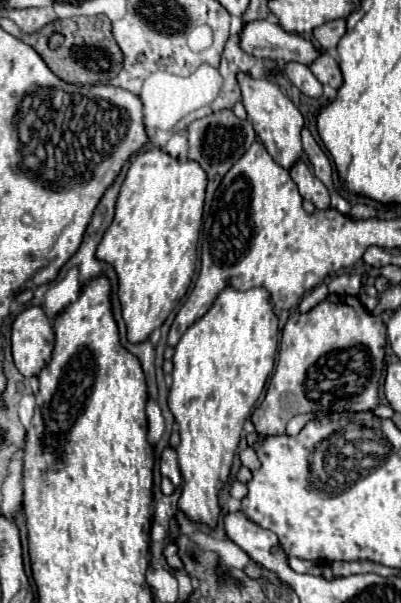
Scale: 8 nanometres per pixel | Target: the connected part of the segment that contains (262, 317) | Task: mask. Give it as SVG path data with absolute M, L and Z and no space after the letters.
M231 286L219 294L211 310L201 316L187 332L181 336L175 346L173 356L173 384L169 390L169 408L179 426L181 442L177 446L179 470L183 478L183 490L179 496L179 510L193 522L207 524L209 528L217 526L221 512L219 490L227 484L233 456L243 432L243 422L251 414L255 402L259 400L265 382L275 364L277 352L277 314L269 302L269 294L263 288L251 290L233 290Z

